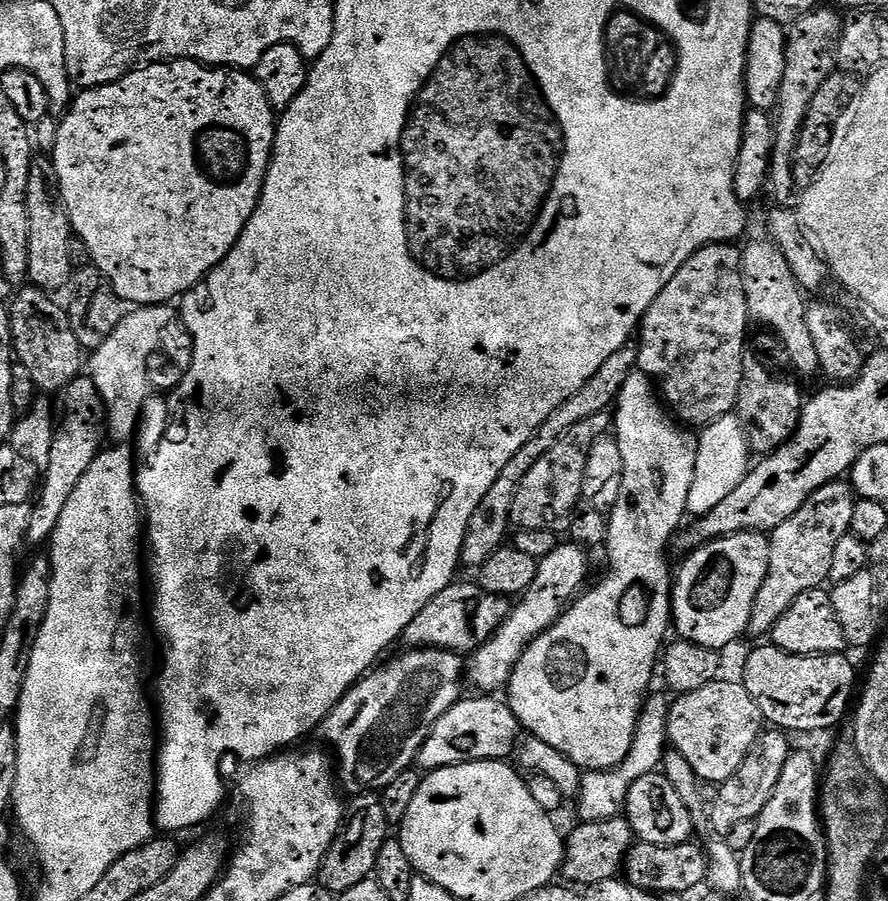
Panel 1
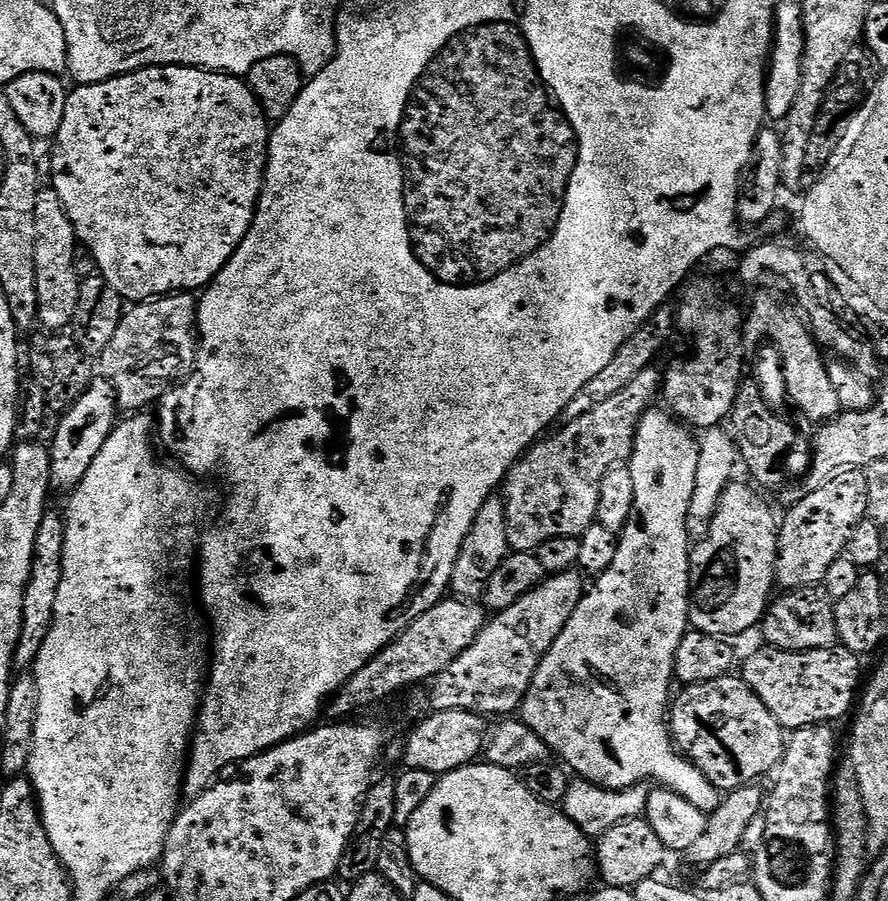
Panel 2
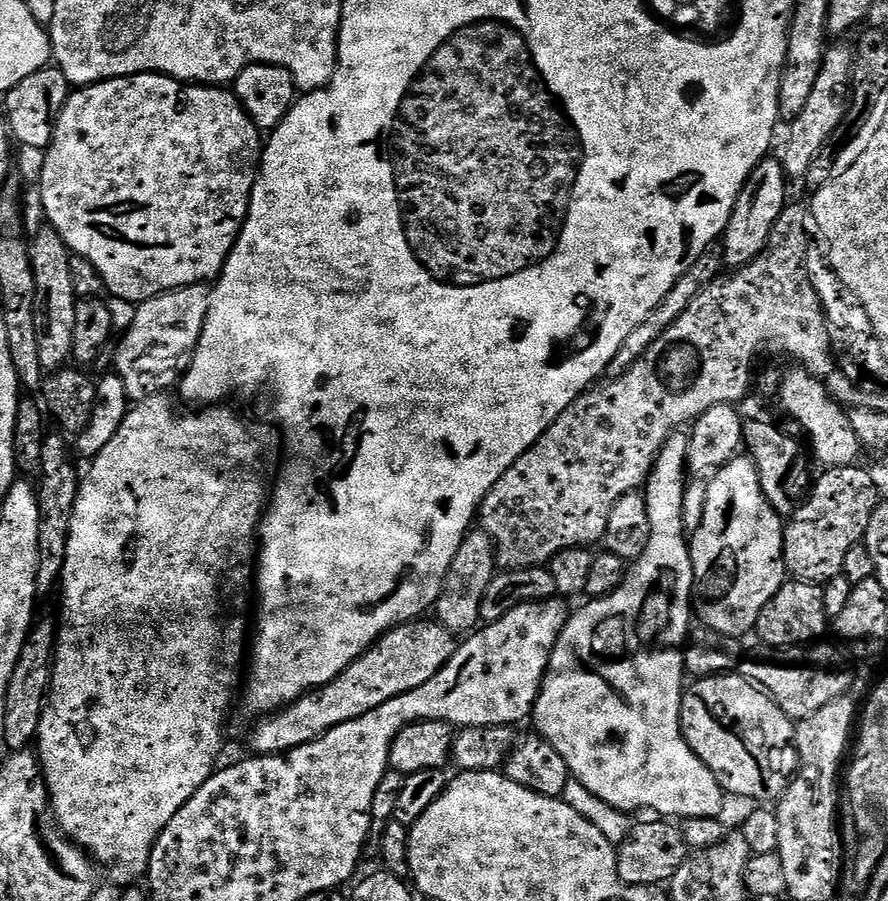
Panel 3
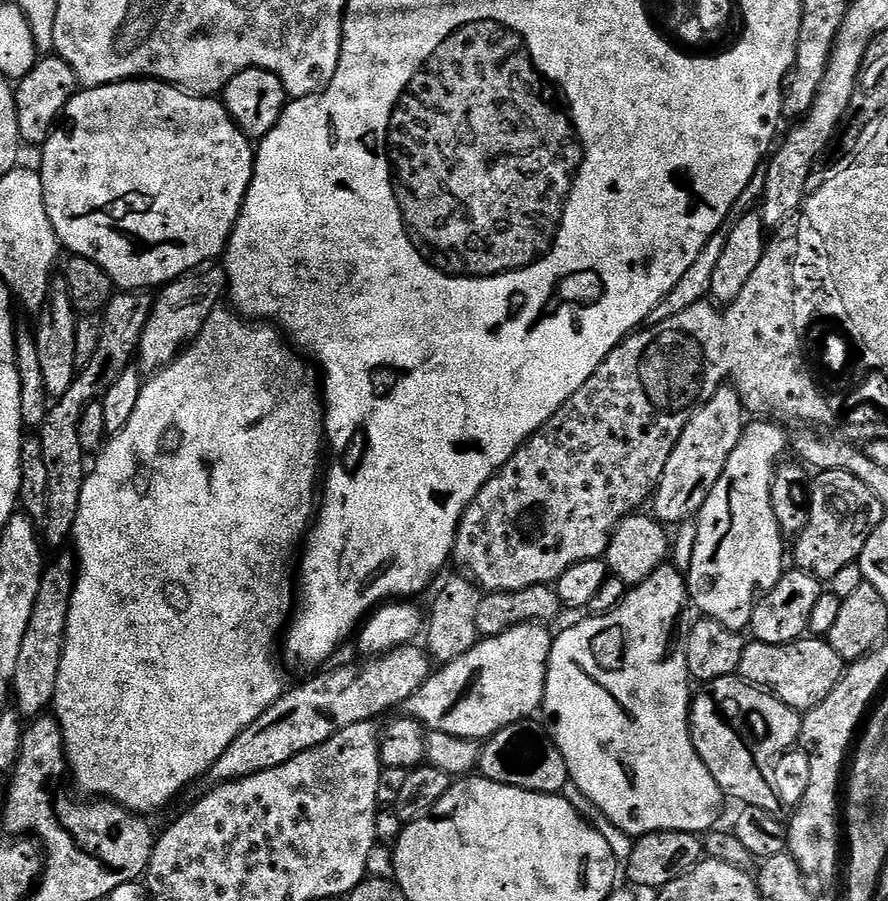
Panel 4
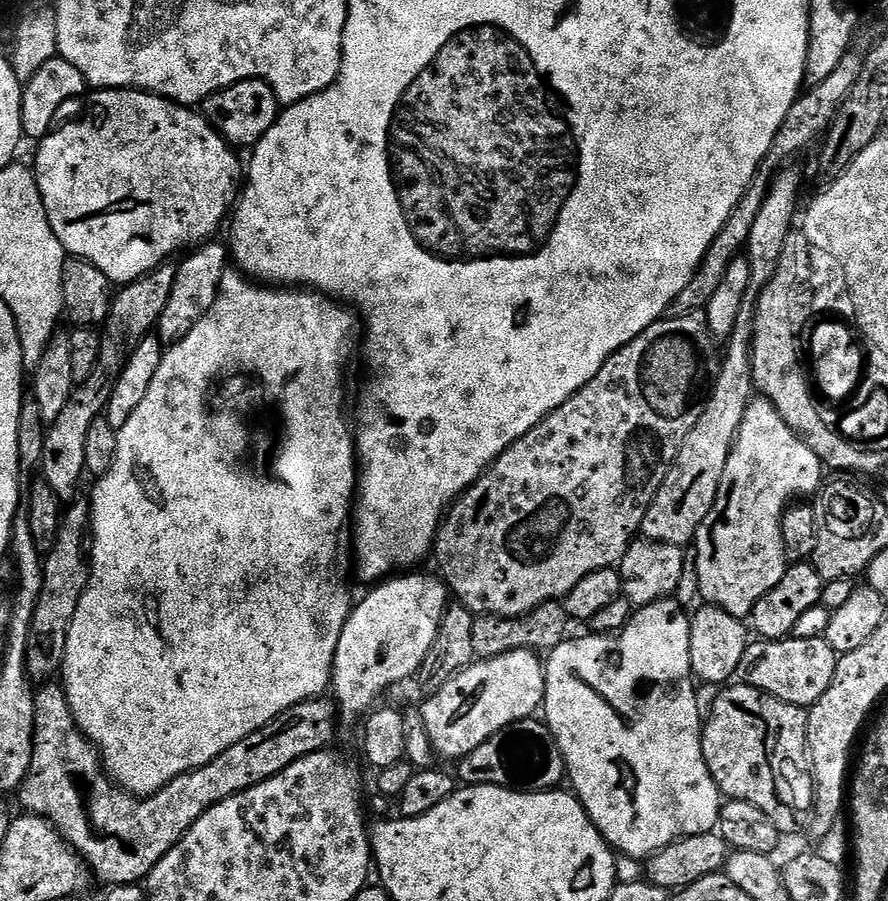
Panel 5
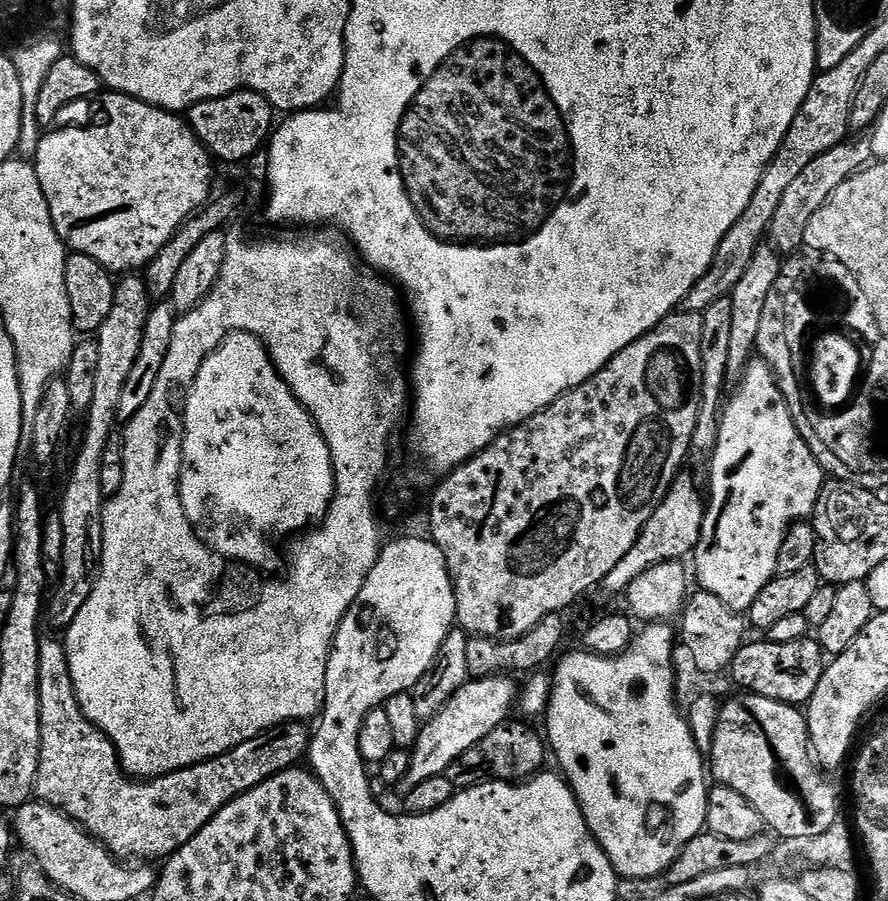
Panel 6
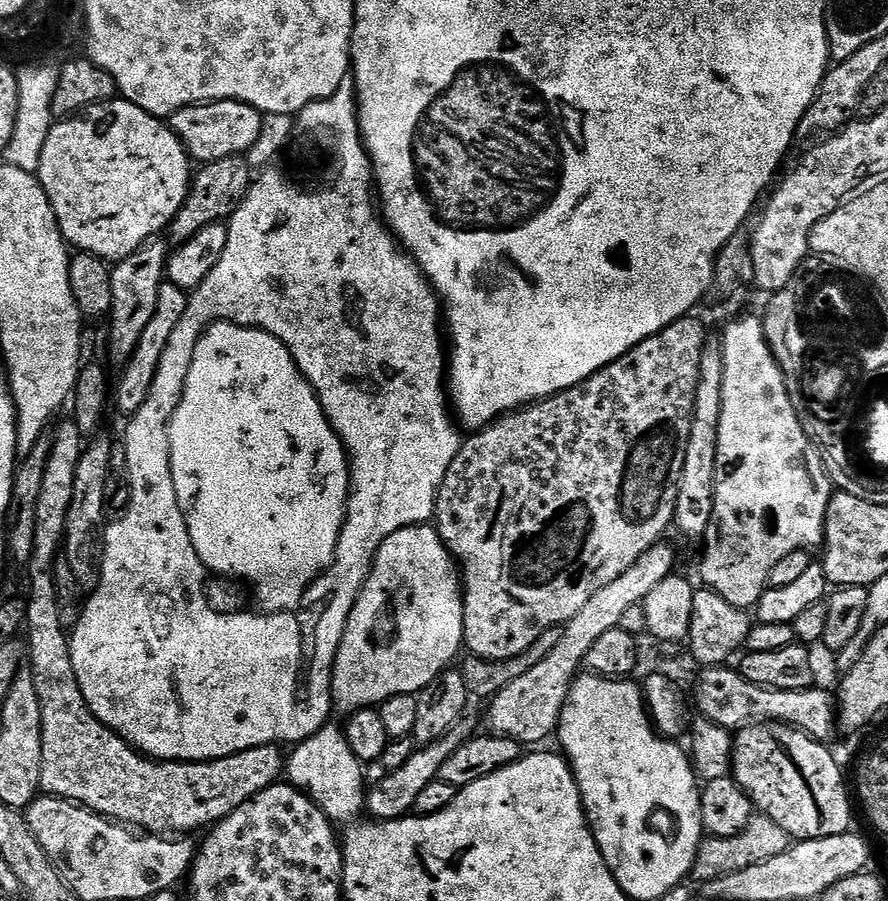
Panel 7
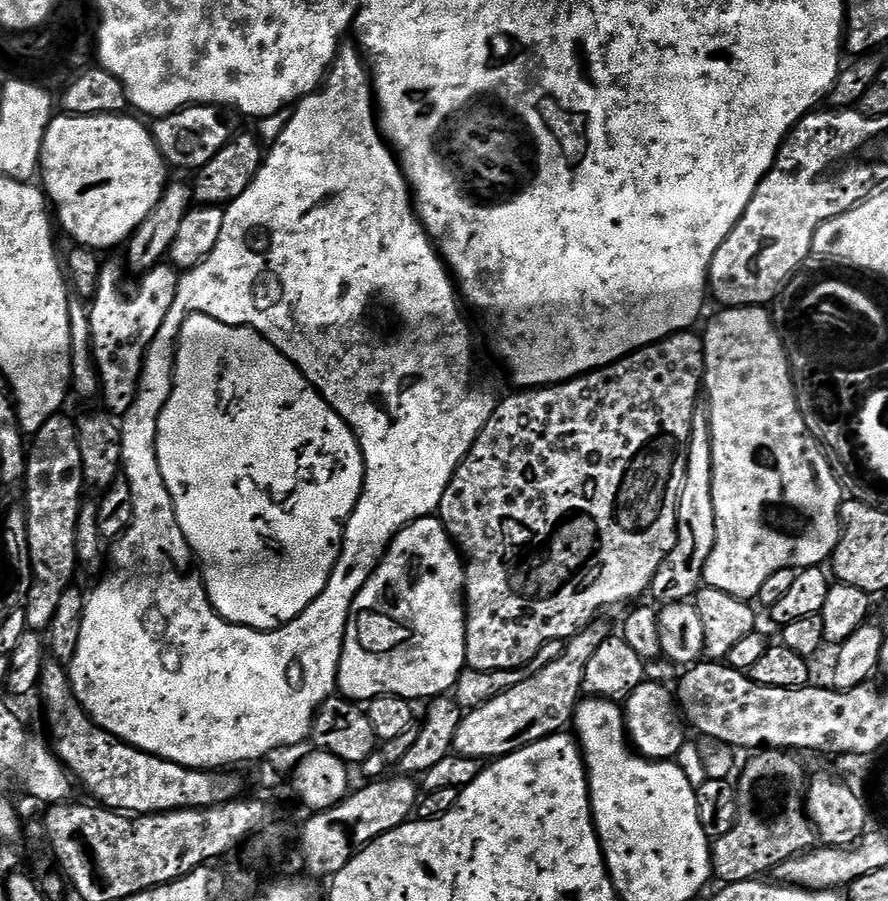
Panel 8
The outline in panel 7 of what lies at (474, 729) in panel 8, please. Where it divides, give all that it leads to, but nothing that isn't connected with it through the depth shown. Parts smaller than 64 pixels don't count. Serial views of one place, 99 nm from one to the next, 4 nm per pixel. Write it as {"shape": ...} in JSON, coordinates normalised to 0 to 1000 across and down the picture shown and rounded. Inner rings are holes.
{"shape":[[[752,602],[739,604],[705,637],[698,642],[691,642],[687,650],[678,650],[646,686],[642,686],[640,691],[634,694],[628,717],[606,735],[588,752],[579,752],[565,767],[553,774],[550,786],[550,804],[555,814],[561,817],[572,817],[575,821],[582,821],[588,828],[608,828],[617,816],[625,814],[631,807],[631,794],[635,787],[635,780],[640,774],[640,766],[644,761],[644,756],[649,754],[654,745],[660,726],[664,726],[664,717],[677,706],[682,704],[682,699],[691,699],[698,696],[700,680],[715,670],[724,670],[726,664],[745,646],[749,642],[758,638],[761,626],[761,613],[752,605]]]}

